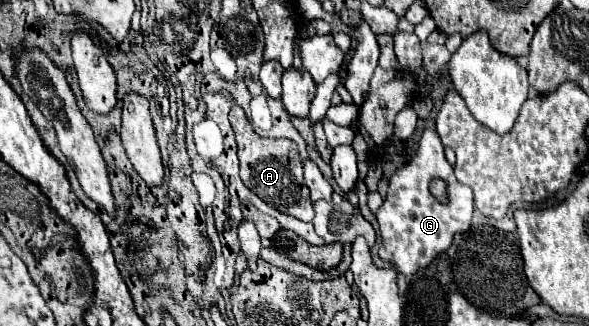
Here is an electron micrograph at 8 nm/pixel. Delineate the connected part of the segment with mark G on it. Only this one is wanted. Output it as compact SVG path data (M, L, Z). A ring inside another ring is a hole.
M427 127L419 139L417 153L391 175L387 197L375 213L381 235L379 257L389 261L397 273L405 277L415 275L417 269L427 267L439 253L449 249L455 233L465 233L469 229L473 209L473 191L455 179L435 127ZM435 177L447 183L447 205L439 203L429 193L429 181Z

